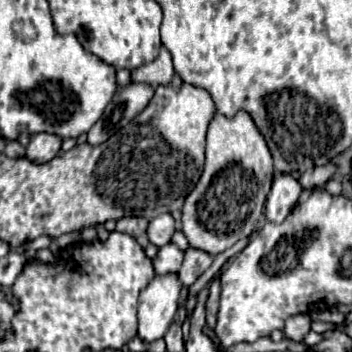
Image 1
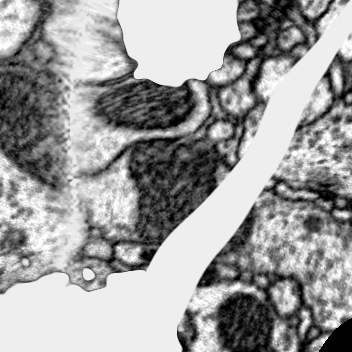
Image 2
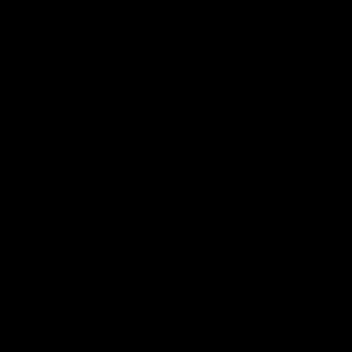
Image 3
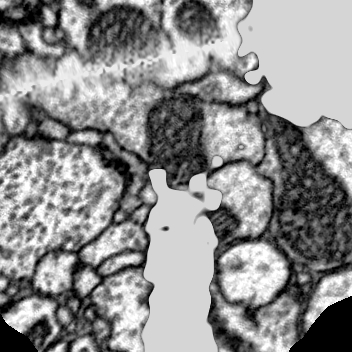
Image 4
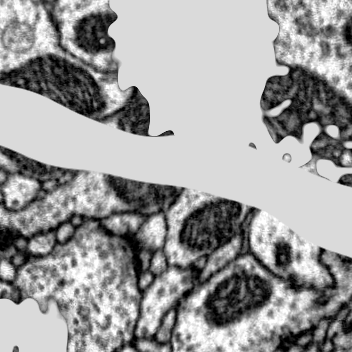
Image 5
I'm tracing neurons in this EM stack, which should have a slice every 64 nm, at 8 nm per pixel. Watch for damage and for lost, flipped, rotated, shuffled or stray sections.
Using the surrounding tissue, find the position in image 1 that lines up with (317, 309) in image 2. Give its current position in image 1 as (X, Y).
(7, 165)

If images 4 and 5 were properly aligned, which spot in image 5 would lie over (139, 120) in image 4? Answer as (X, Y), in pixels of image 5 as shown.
(97, 192)

